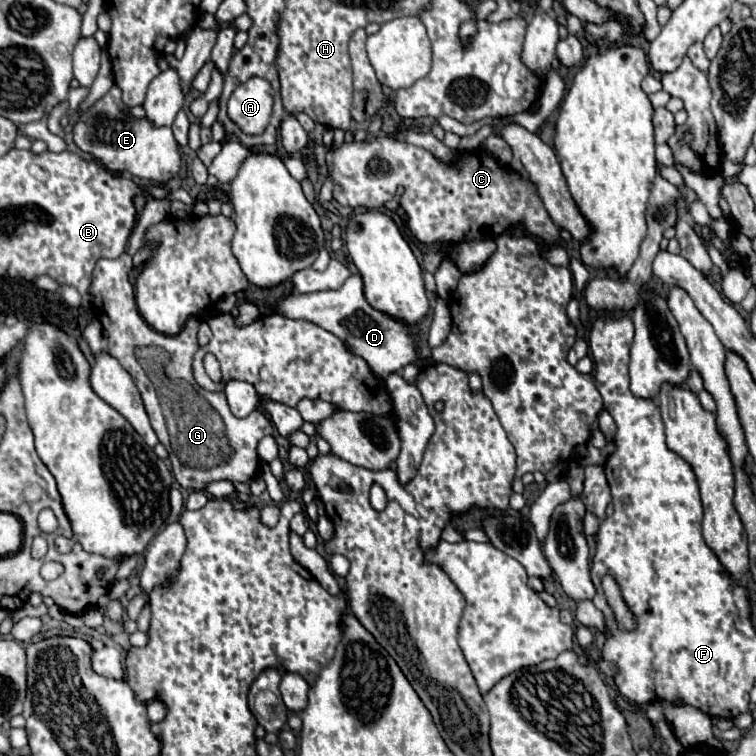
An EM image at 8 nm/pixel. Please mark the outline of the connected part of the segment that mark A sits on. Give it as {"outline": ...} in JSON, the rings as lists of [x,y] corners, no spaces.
{"outline":[[[251,77],[229,97],[227,115],[243,133],[259,135],[271,119],[273,95],[275,91],[267,79]]]}

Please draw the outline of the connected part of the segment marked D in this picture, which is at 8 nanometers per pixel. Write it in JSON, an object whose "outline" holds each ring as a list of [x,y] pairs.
{"outline":[[[351,275],[341,289],[335,291],[323,291],[323,293],[307,293],[307,295],[289,295],[277,305],[277,313],[283,313],[291,319],[307,319],[317,323],[319,327],[327,329],[329,333],[337,335],[351,353],[357,357],[363,357],[369,365],[369,369],[385,379],[387,375],[403,369],[409,363],[423,365],[421,359],[417,359],[415,353],[415,337],[411,335],[411,327],[405,323],[395,321],[393,317],[375,311],[363,295],[363,281],[359,275]]]}

